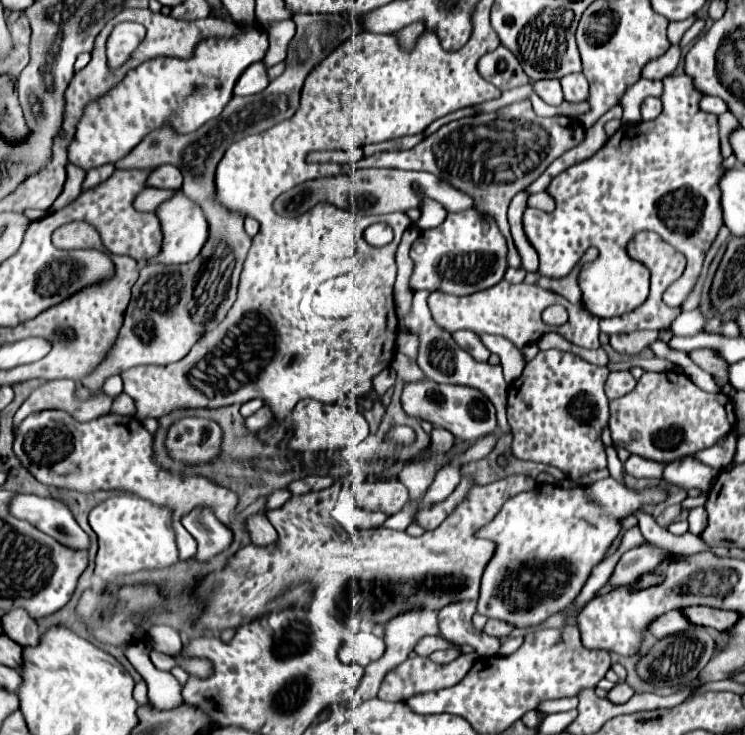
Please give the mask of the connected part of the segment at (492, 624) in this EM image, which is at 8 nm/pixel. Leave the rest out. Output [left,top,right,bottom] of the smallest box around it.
[483,619,513,639]

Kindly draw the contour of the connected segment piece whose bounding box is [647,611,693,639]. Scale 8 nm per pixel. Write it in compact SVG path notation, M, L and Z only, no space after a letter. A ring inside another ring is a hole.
M667 611L663 613L661 617L653 619L647 627L647 631L651 635L655 635L657 639L663 639L667 635L673 635L673 633L679 633L679 631L685 631L687 627L693 627L691 623L687 623L687 619L681 615L681 611Z

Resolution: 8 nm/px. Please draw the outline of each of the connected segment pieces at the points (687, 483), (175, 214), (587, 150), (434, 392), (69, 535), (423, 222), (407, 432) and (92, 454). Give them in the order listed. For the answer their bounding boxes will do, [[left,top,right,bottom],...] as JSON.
[[663,455,719,493],[145,189,209,265],[527,119,607,193],[401,379,497,441],[9,495,89,549],[415,199,447,231],[389,425,415,445],[13,409,237,559]]

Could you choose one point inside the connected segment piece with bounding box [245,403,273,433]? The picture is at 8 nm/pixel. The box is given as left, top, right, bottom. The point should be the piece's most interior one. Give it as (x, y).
(262, 418)

